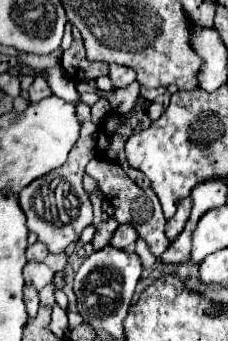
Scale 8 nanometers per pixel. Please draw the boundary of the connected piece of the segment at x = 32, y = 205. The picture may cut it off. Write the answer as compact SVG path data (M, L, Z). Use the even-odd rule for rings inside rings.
M61 65L46 69L40 73L47 75L46 81L49 84L54 95L64 99L67 102L75 104L77 109L77 118L82 122L79 141L75 149L71 151L71 157L67 157L67 165L47 173L47 177L39 177L39 181L33 181L23 193L19 193L19 205L27 217L27 229L33 231L39 241L47 245L51 253L61 253L69 243L79 239L81 231L91 223L93 219L93 209L91 201L87 199L87 193L83 191L81 177L85 173L85 165L93 159L95 155L95 143L97 143L97 125L89 121L89 105L79 101L76 84L70 80Z

